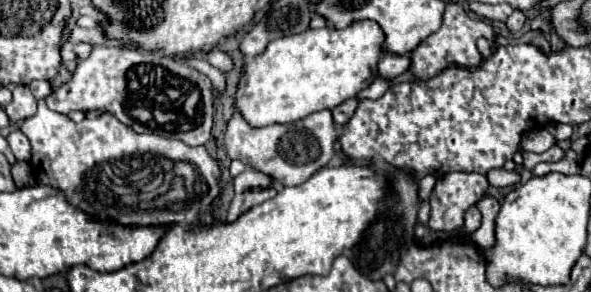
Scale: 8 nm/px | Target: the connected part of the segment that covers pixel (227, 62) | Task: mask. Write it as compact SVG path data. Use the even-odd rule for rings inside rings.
M210 50L202 56L204 60L208 60L214 68L218 68L220 72L230 72L234 68L234 60L230 54L222 52L222 50Z

